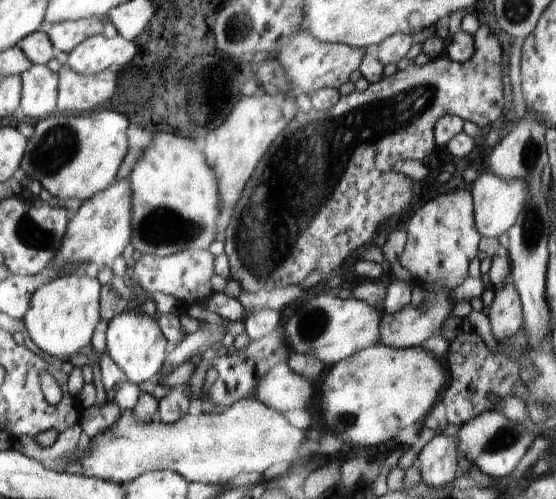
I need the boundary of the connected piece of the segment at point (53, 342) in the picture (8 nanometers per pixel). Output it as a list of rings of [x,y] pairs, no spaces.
[[[64,273],[34,293],[24,322],[34,346],[52,360],[66,362],[91,344],[101,318],[101,285],[94,274]]]

